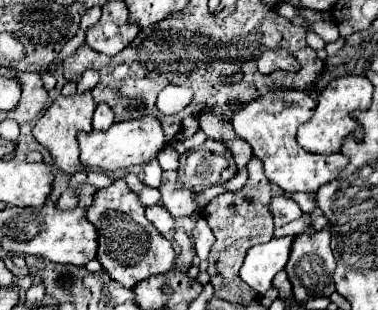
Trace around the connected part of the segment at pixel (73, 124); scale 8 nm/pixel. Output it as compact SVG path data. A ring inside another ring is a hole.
M92 91L86 93L74 93L74 95L58 95L56 101L42 113L42 117L36 121L32 133L36 137L36 141L40 145L44 145L60 171L74 175L78 169L82 169L82 165L78 163L78 141L76 141L76 133L78 131L92 131L92 115L94 115L94 99L92 99Z

